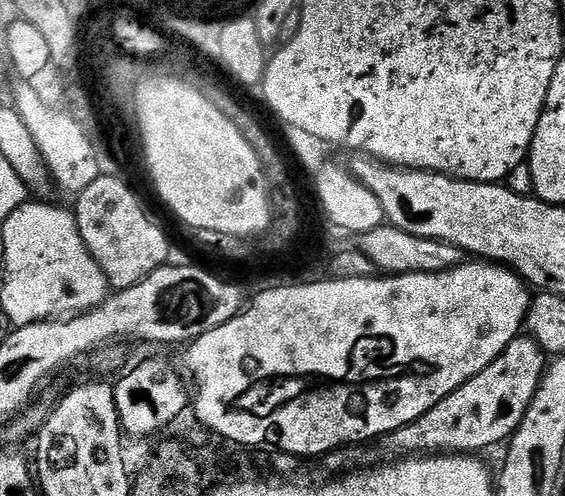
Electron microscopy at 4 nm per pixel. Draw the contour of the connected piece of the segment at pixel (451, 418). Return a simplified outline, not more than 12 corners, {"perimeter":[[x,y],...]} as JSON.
{"perimeter":[[521,334],[422,418],[329,452],[328,474],[480,454],[520,428],[547,365]]}

